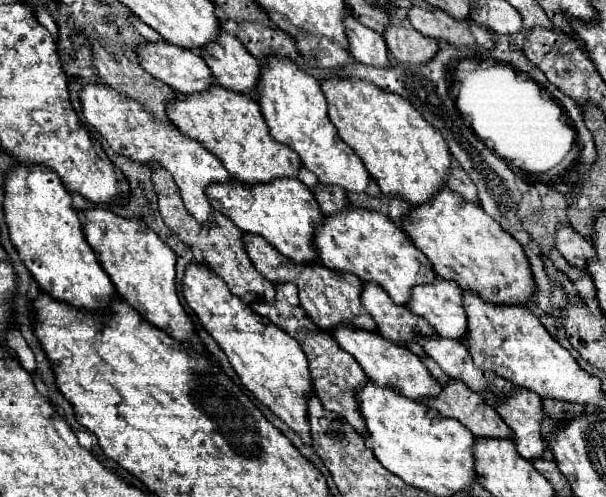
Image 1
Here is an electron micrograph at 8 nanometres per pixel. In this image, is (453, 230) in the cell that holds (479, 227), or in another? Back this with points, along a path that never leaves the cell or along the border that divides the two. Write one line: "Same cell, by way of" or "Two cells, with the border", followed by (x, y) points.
Same cell, by way of (466, 228)

